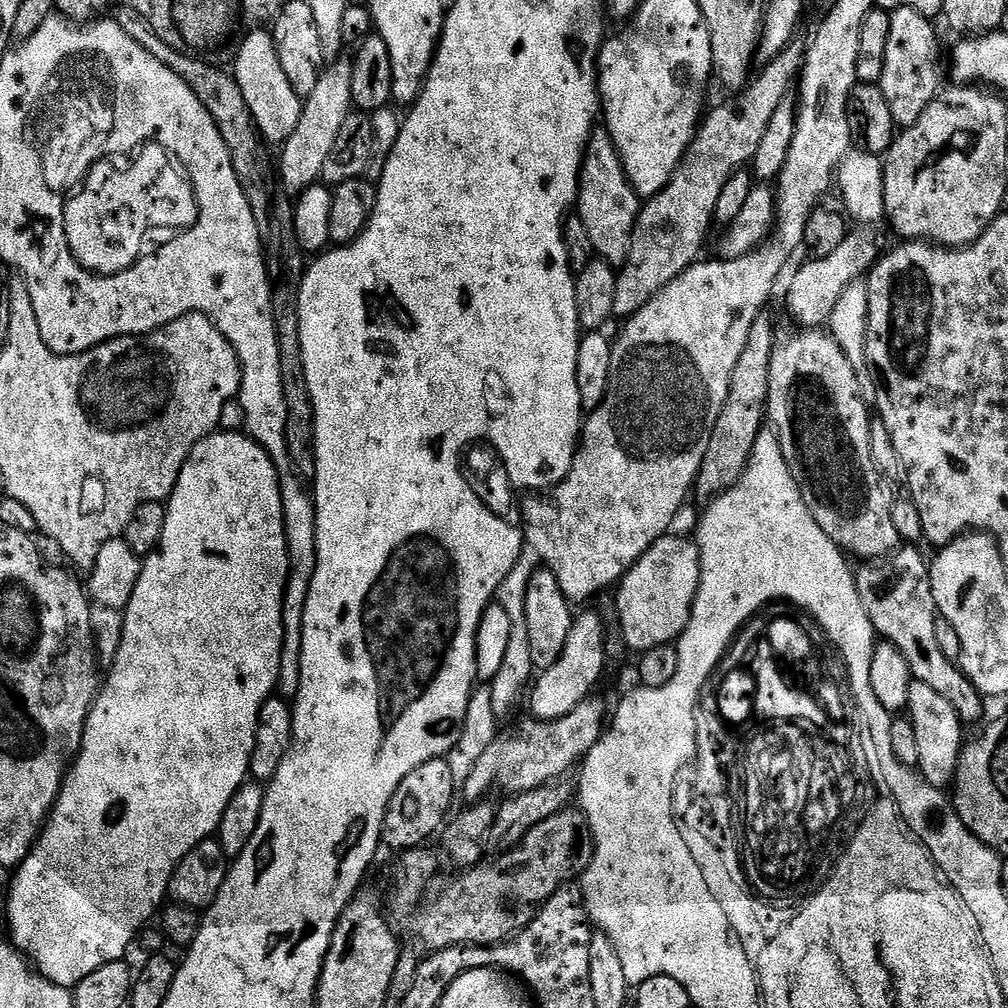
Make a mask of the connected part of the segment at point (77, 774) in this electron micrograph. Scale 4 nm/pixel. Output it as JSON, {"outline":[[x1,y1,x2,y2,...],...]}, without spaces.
{"outline":[[217,430,194,446,190,458,186,458,186,462,182,466,182,474,178,474,178,482,174,486,171,496,166,501,168,513,166,514,166,526,162,530,160,545,156,547,155,552,151,552,141,563,138,586,134,586,134,598,130,598,127,608,123,609,124,629,122,630,121,645,118,646,116,664,107,673,108,681,105,684,103,681,102,687,99,689,96,703,93,704,92,712,89,714,88,721,84,727,84,741,80,743,80,751,77,752,75,760,72,761,68,775,64,777,64,784,60,787,56,805,53,806,52,813,48,816,48,822,44,825,44,831,36,839,36,845,30,850,30,854,22,861,19,868,15,869,13,876,16,877,13,878,12,885,8,888,8,925,6,925,6,931,12,944,24,957,31,961,40,975,58,986,69,990,75,989,76,984,82,982,82,978,87,978,88,975,94,974,94,970,98,970,98,966,106,966,106,962,123,960,129,955,127,953,128,947,133,947,134,941,151,921,148,919,152,915,153,919,161,911,162,905,168,896,168,887,178,862,182,862,182,858,186,858,186,854,190,854,190,850,194,850,194,846,198,846,198,842,217,835,222,822,222,814,226,814,226,806,230,806,230,798,234,798,236,791,249,779,248,767,250,766,250,754,254,750,254,738,258,730,258,714,262,710,264,703,268,701,268,697,277,691,278,670,282,662,282,642,284,641,282,610,284,609,284,587,288,585,288,543,286,542,286,530,284,529,280,477,281,473,278,471,276,463,268,457,262,445,257,444,251,436,243,431,226,432]]}

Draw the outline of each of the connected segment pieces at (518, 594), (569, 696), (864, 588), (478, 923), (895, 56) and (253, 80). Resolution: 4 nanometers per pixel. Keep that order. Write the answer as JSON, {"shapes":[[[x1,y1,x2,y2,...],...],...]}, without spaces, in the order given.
{"shapes":[[[524,547,518,562,514,562,513,568,510,569,510,574,502,578,500,588,494,597,495,603,500,604,510,618,510,647,506,649,506,658,502,662,502,667,490,682,490,698,497,718,504,718,515,710,520,695,523,692,525,695,529,691,534,680,534,669,530,662,530,637,526,635,526,586,530,586,530,578,541,564,540,555,534,549]],[[596,610,584,612,581,616,579,613,572,621,570,638,566,638,566,650,562,650,562,658,558,658,558,662,554,662,554,666,550,666,545,672,539,673,539,675,535,677,534,683,531,685,531,715,538,720,554,720,570,714,579,703,582,703,583,700,593,695,594,690,592,690,592,687,599,682,600,675,605,675,605,672,603,622,600,620,600,616]],[[901,546,891,556,875,562,861,563,859,567,854,572,858,594,877,637,898,646,898,650,902,650,902,658,906,658,910,666,913,681,930,686,934,694,942,694,942,698,946,698,946,702,954,706,961,721,978,719,982,703,980,693,968,683,959,666,950,666,950,661,938,646,935,633,938,613,932,600,929,561,920,557,916,546]],[[565,810,546,818,546,822,538,822,538,826,527,832,513,848,501,851,497,860,489,859,474,868,466,868,459,874,452,874,456,876,450,877,445,884,438,885,429,896,428,883,435,878,441,857,436,857,428,846,409,848,398,856,400,865,396,868,396,889,392,892,390,923,401,937,413,936,418,943,425,944,428,950,469,944,479,948,503,944,505,940,511,940,516,933,522,931,538,915,540,907,548,901,550,894,554,894,554,890,583,877,592,861,593,847,592,831,584,813,579,810]],[[896,8,890,18,890,38,886,42,886,67,882,69,880,89,886,94,890,115,897,129,914,126,918,118,942,91,946,80,946,56,940,53,940,36,929,17,918,14,918,10]],[[271,31,249,32,235,58,234,75,242,90,242,98,246,98,246,106,250,106,252,121,261,137,268,142,273,140,276,146,283,145,298,127,298,118,304,106,301,96,296,93,294,86,290,86,290,81,282,70,282,62,278,62,278,50,272,40]]]}

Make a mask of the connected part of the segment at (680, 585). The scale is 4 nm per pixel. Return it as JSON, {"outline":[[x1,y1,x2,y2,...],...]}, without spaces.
{"outline":[[669,534,658,538,624,575,615,589,622,634,629,649,639,654,654,646,679,640,690,622,700,581,700,551,684,536]]}

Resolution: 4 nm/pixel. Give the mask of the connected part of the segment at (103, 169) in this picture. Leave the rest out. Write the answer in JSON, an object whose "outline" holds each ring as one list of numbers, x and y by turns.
{"outline":[[149,142,132,158,125,168,119,168,116,165,119,163,111,159,101,160,84,177,82,187,79,189,81,192,73,200,71,197,64,206,64,229,68,239,68,251,74,254,77,264,89,272,96,273,97,276,113,276,117,269,128,264,128,261,136,256,145,228,152,228,153,225,173,225,185,230,201,219,202,208,198,203,196,189,162,145]]}

